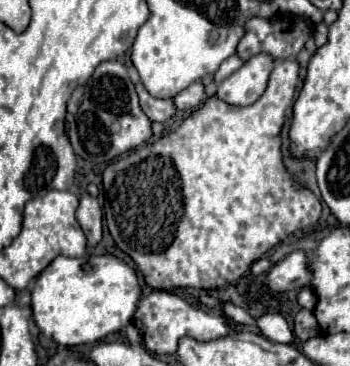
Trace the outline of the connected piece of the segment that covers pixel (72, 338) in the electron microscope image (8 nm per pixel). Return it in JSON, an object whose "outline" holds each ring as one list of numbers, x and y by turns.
{"outline":[[111,254,81,258,59,256,35,278,31,290,33,320,43,334,51,336,57,344,95,344,107,334,123,330,131,322,139,296,139,278,127,262]]}

